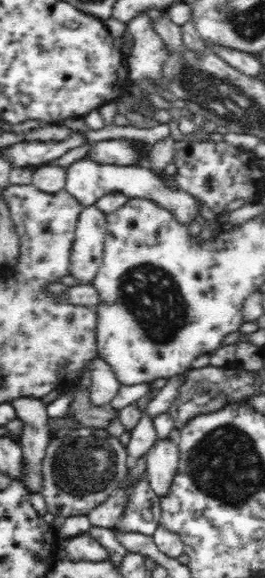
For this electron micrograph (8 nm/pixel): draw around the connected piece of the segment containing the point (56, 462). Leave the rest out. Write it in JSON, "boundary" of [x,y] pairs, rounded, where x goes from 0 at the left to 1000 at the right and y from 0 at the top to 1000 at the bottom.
{"boundary":[[[294,740],[238,760],[208,760],[196,751],[158,803],[162,844],[151,849],[200,891],[328,891],[460,841],[491,804],[475,772],[400,740]]]}

